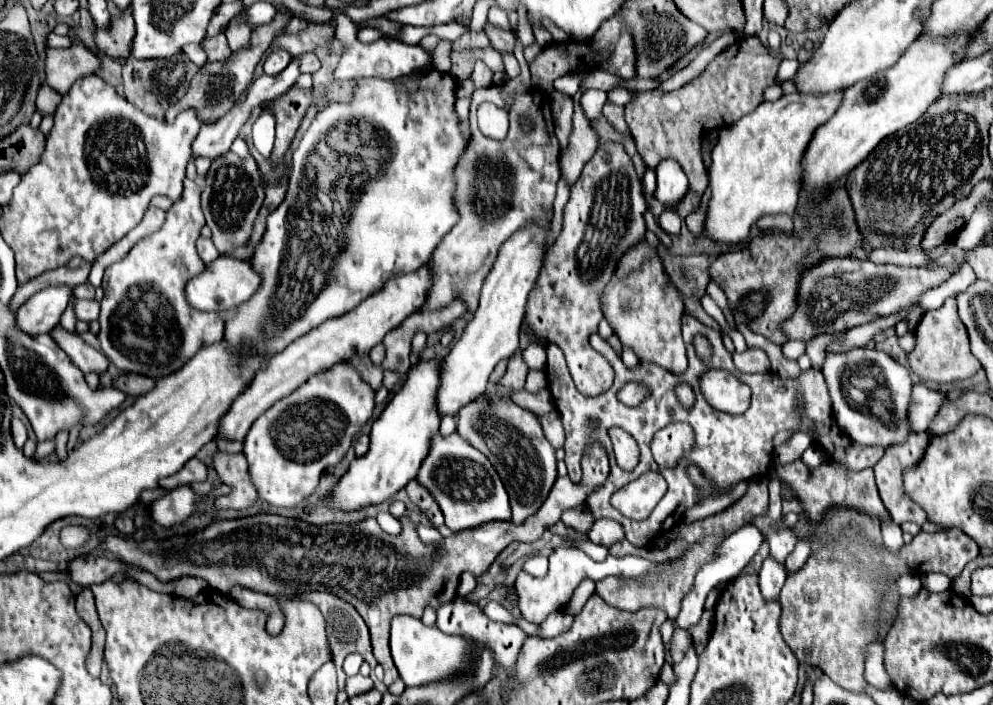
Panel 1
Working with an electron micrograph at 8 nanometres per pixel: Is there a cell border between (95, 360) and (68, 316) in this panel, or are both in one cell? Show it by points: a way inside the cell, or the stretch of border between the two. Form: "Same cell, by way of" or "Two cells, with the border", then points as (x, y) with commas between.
Two cells, with the border (58, 326), (61, 326), (65, 331), (68, 331), (69, 333), (75, 332)

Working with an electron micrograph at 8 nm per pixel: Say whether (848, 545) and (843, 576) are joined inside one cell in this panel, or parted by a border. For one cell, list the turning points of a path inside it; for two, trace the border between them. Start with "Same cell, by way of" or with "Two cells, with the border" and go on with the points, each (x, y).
Same cell, by way of (847, 561)

